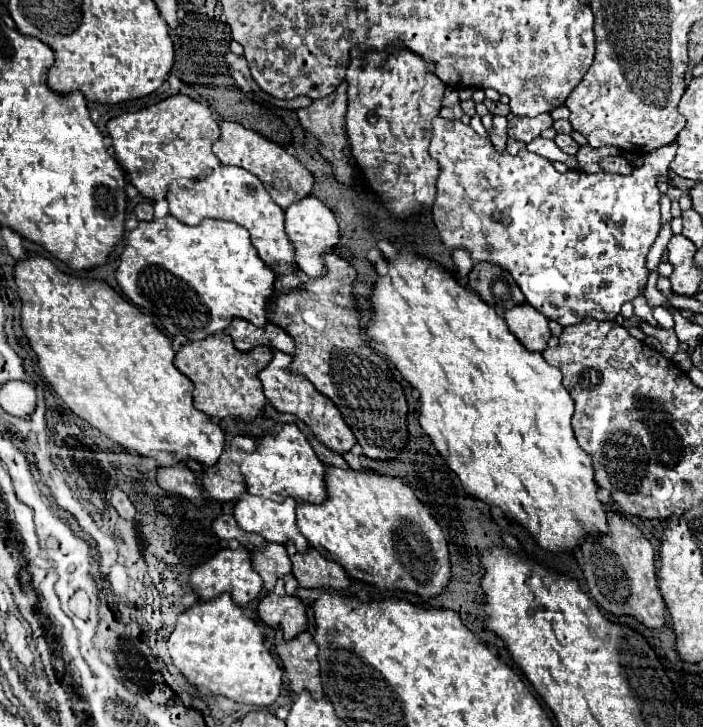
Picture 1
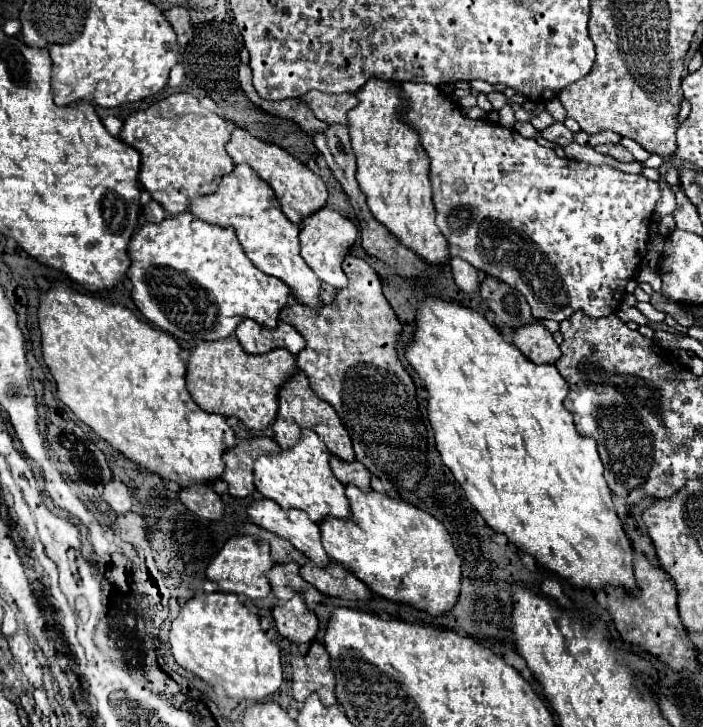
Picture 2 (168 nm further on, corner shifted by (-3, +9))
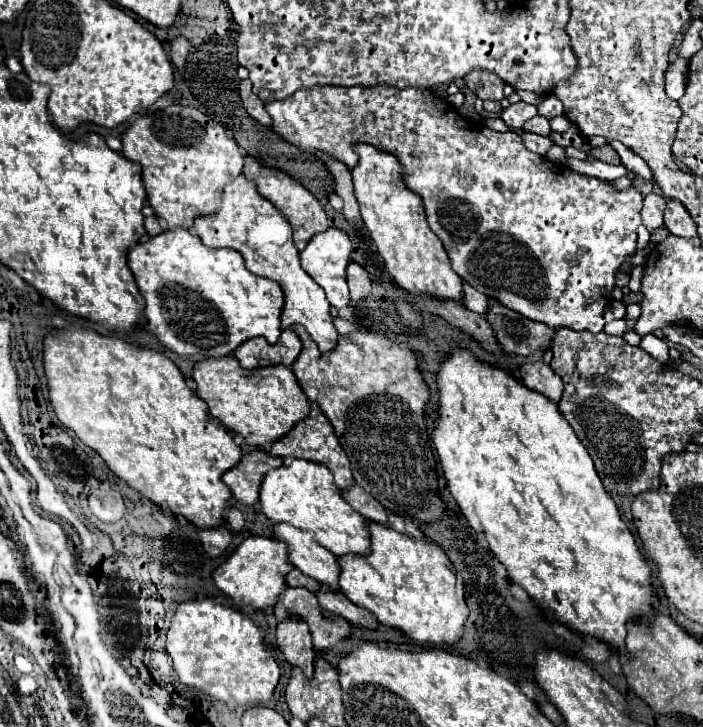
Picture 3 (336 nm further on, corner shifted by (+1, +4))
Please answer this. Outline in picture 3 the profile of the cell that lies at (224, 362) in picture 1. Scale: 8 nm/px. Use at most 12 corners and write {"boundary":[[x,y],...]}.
{"boundary":[[198,362],[210,416],[250,446],[286,436],[310,410],[286,366]]}

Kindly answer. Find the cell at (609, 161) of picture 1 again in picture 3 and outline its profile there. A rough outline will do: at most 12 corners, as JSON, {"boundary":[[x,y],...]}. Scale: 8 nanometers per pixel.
{"boundary":[[610,144],[592,148],[590,156],[606,162],[620,164],[616,150]]}

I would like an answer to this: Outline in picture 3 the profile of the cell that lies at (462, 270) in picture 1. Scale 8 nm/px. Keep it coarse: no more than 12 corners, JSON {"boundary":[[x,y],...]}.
{"boundary":[[464,282],[464,306],[486,314],[488,298]]}

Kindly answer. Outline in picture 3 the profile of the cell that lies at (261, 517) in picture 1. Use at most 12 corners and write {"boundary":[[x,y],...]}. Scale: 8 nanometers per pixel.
{"boundary":[[276,524],[302,574],[334,590],[340,564],[310,532]]}

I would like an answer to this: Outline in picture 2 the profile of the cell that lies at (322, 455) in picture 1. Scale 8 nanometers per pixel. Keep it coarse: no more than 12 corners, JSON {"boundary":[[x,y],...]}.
{"boundary":[[338,461],[332,471],[344,485],[370,489],[370,473],[360,461]]}

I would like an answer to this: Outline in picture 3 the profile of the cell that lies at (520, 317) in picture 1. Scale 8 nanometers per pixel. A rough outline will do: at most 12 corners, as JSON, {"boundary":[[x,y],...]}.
{"boundary":[[524,364],[518,378],[530,390],[558,402],[562,380],[548,364]]}

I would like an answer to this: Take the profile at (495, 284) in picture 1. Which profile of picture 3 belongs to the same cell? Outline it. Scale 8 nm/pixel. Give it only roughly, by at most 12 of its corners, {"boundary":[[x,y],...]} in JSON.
{"boundary":[[492,302],[486,320],[504,352],[550,350],[556,332]]}

